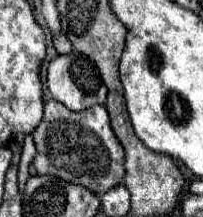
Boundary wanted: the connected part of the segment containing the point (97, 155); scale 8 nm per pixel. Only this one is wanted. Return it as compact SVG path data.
M49 100L45 102L43 120L33 130L33 142L37 148L33 158L37 176L61 178L69 184L83 186L97 196L123 182L123 148L111 130L105 106L91 106L83 112L73 112L57 100Z

